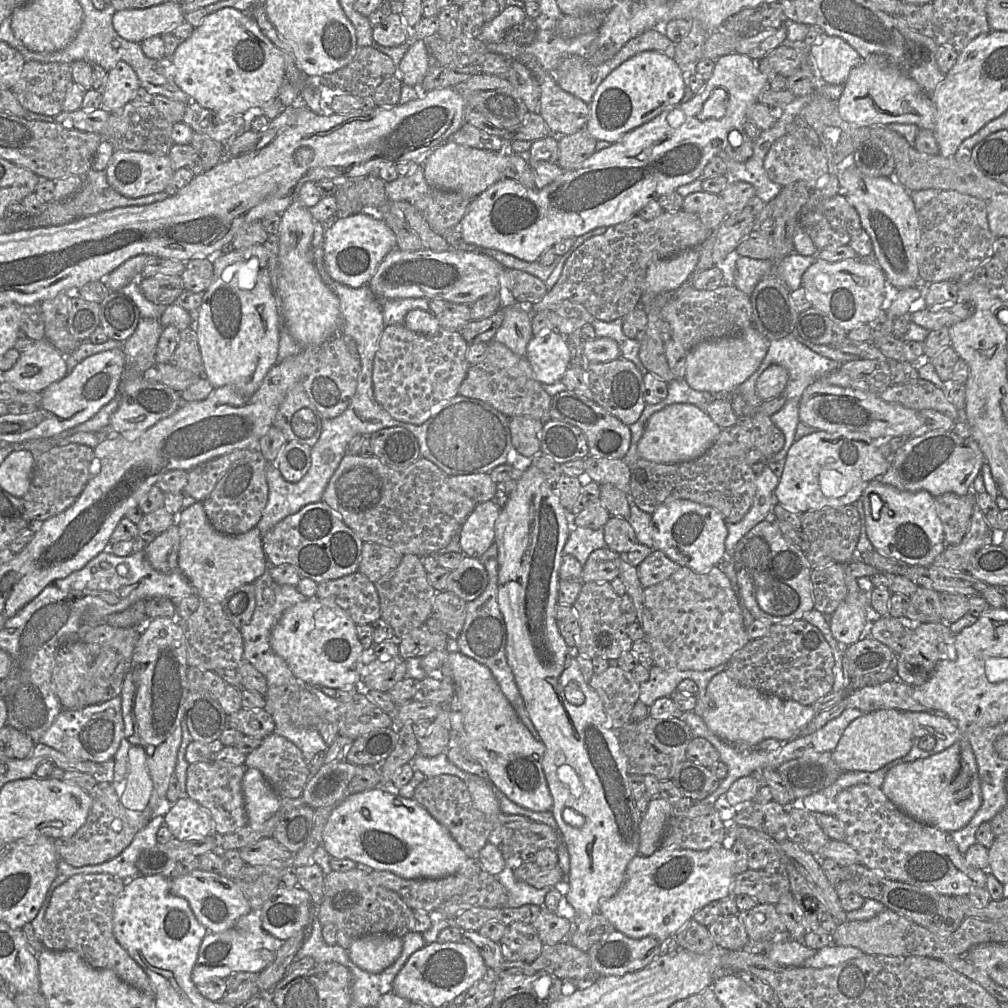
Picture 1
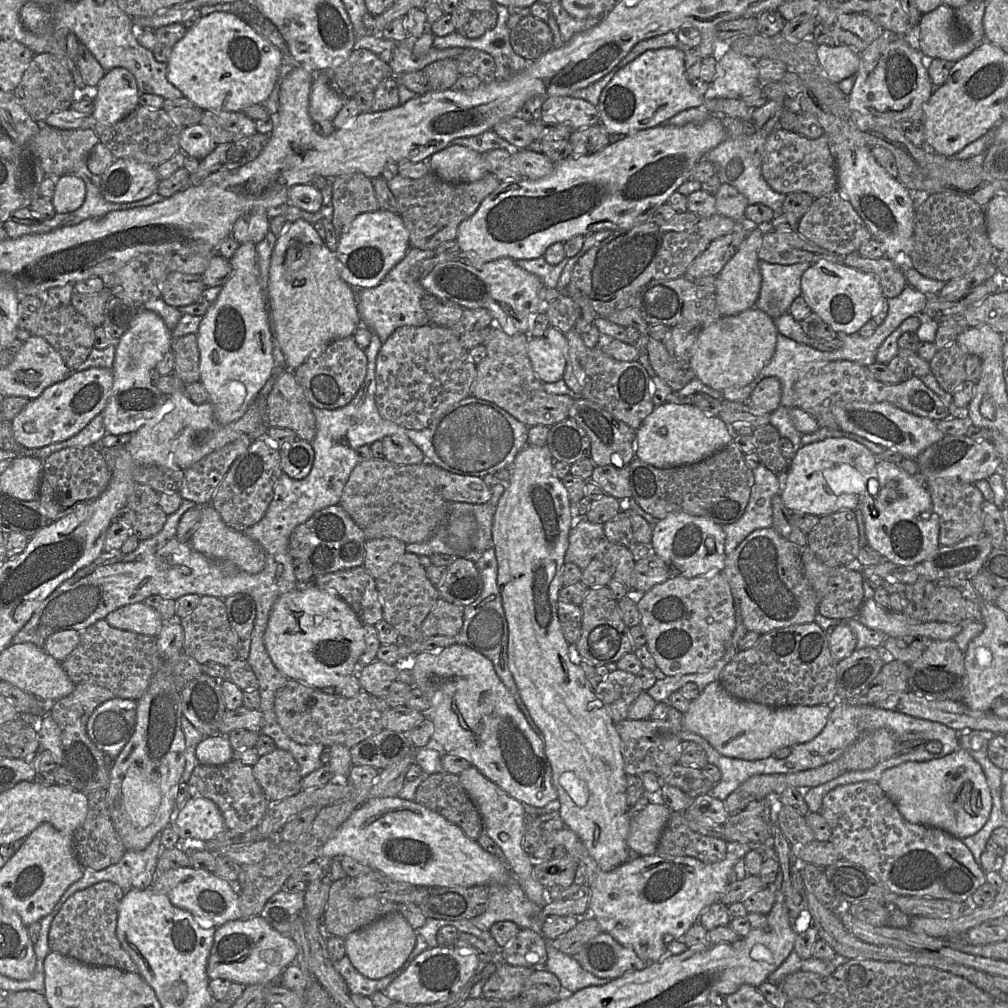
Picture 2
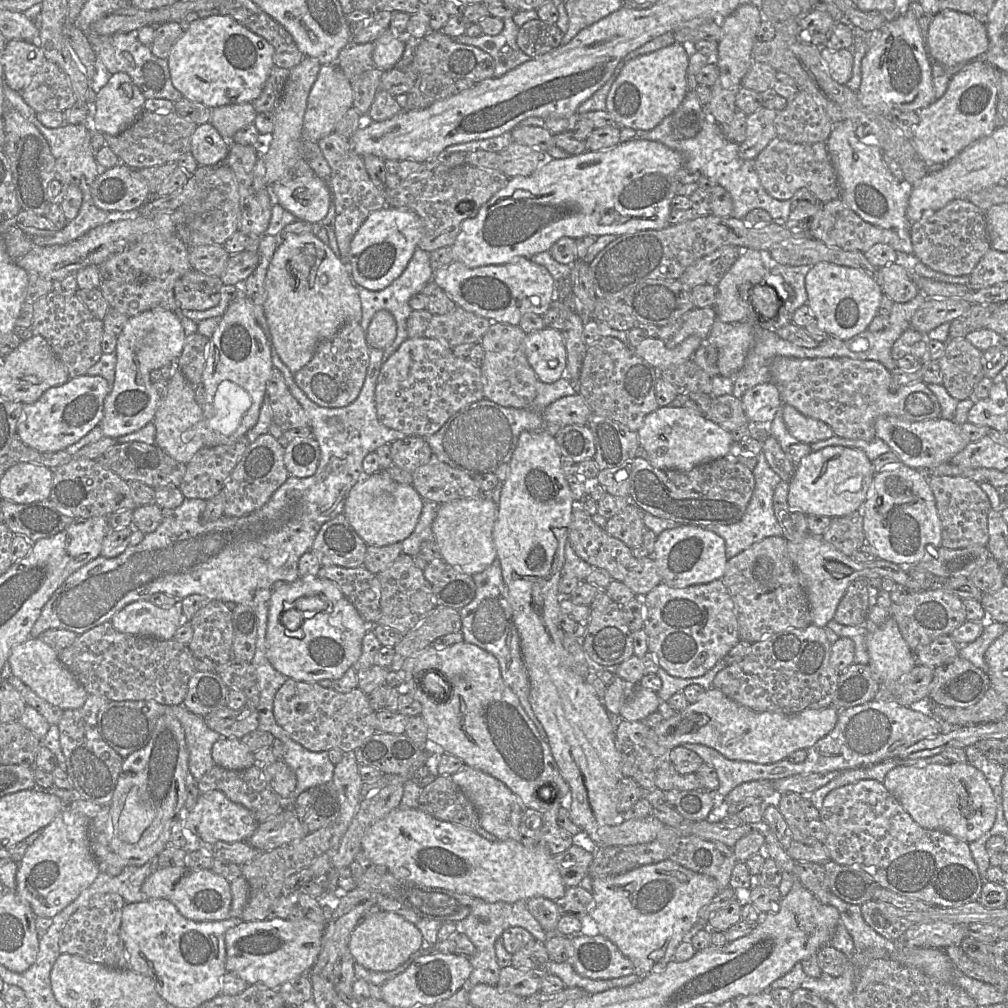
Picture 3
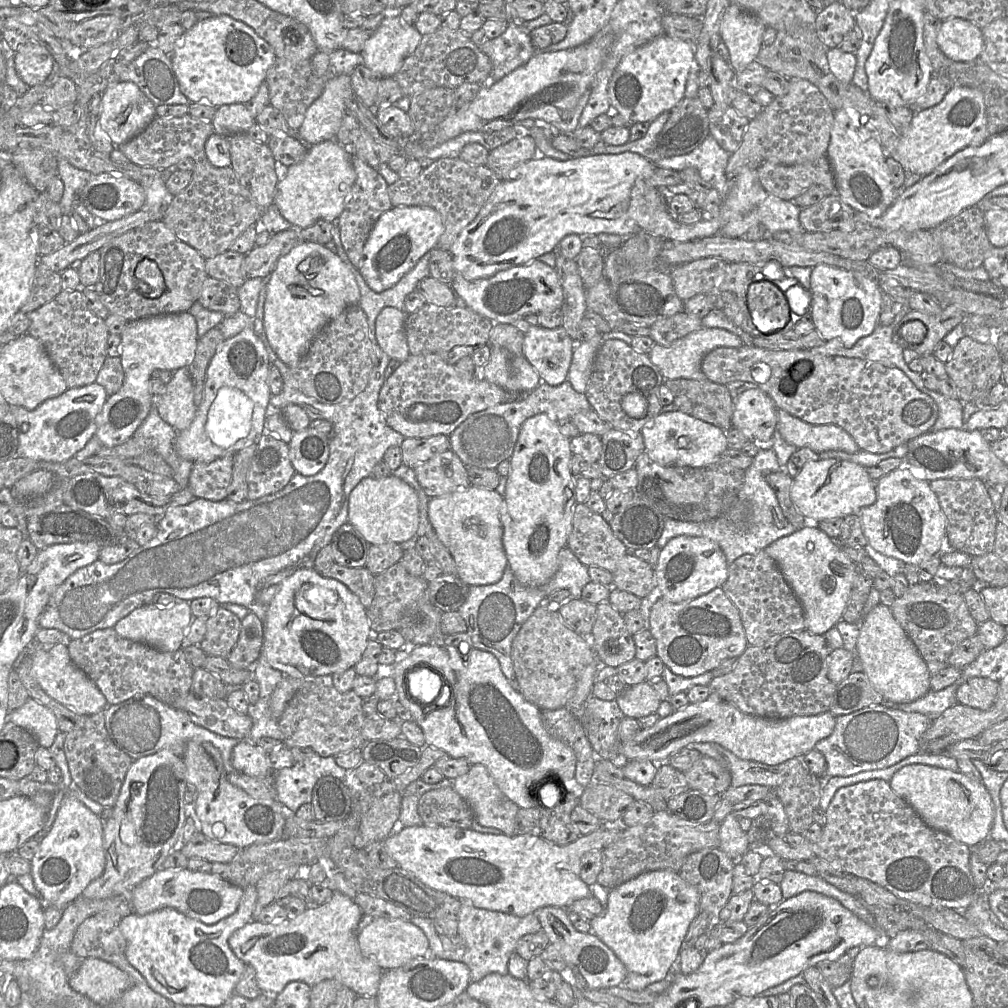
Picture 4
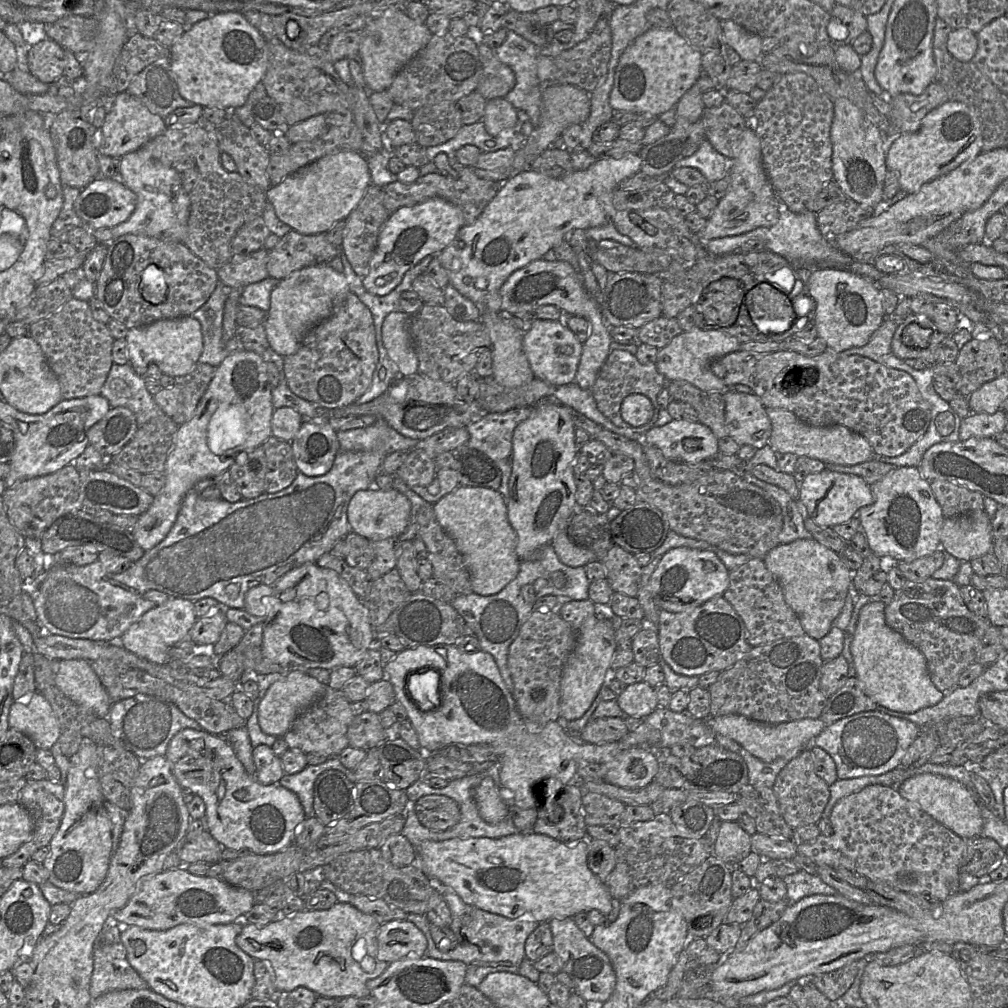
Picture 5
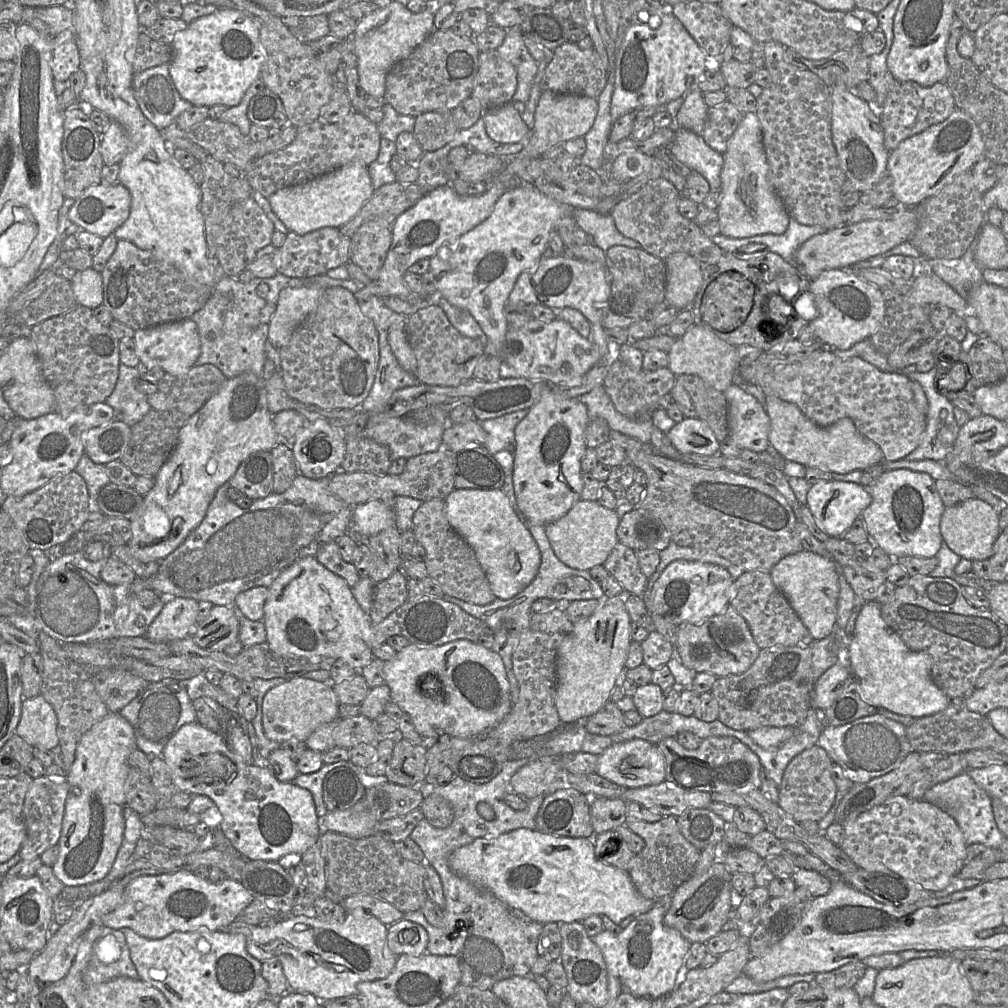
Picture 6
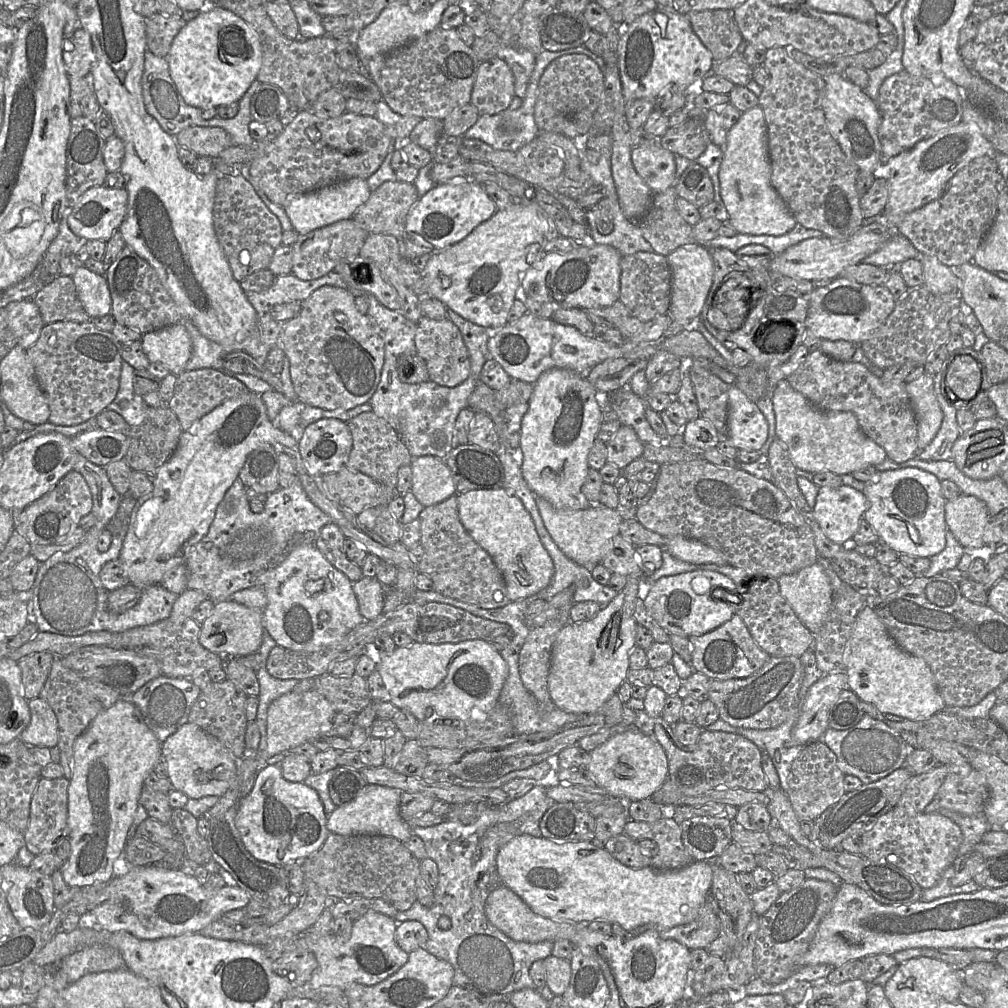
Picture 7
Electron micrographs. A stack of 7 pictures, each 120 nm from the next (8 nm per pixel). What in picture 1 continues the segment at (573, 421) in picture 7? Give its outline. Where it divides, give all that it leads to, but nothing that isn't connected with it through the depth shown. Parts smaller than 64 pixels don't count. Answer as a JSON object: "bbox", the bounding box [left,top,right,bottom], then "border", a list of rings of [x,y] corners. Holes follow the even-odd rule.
{"bbox":[494,465,641,917],"border":[[[531,465],[518,479],[515,489],[509,495],[495,523],[494,541],[498,547],[498,605],[506,625],[507,662],[513,672],[515,682],[523,698],[529,718],[545,745],[542,766],[550,794],[553,798],[551,812],[557,823],[562,843],[566,846],[569,854],[570,872],[567,879],[565,900],[574,908],[579,917],[590,917],[598,912],[600,903],[603,900],[612,897],[623,885],[627,865],[631,859],[639,853],[639,825],[641,817],[635,806],[636,801],[632,796],[629,773],[627,771],[627,759],[622,751],[617,731],[610,726],[609,717],[600,697],[585,681],[576,659],[569,655],[568,645],[560,634],[556,623],[555,608],[558,604],[559,569],[561,558],[564,554],[563,548],[569,537],[569,533],[570,531],[566,520],[566,509],[561,505],[559,496],[555,493],[554,486],[547,482],[544,473],[540,469]]]}

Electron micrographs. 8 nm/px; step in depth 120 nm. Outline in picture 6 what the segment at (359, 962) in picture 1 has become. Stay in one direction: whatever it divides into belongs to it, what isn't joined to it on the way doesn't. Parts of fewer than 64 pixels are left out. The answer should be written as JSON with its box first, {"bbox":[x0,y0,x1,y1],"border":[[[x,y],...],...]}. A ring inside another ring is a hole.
{"bbox":[387,919,428,955],"border":[[[401,919],[388,926],[387,947],[394,955],[426,953],[428,934],[418,923]]]}

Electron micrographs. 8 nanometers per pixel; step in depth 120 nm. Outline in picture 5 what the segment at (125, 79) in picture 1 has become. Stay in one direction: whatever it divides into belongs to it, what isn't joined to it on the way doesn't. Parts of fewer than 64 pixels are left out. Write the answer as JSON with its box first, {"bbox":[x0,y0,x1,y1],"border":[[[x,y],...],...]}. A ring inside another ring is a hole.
{"bbox":[99,91,167,158],"border":[[[127,91],[116,95],[111,109],[107,112],[103,126],[103,137],[99,151],[105,155],[121,158],[145,146],[153,138],[162,134],[167,128],[163,118],[153,114],[135,96]]]}

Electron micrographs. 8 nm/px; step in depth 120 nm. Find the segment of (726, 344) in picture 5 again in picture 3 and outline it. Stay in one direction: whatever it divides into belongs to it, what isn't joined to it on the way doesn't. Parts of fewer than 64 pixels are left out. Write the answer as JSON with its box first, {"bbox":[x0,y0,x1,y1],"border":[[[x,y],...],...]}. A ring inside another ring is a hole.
{"bbox":[634,336,702,372],"border":[[[689,336],[676,347],[669,349],[661,339],[646,337],[634,348],[636,355],[644,359],[658,372],[692,360],[694,353],[700,347],[702,339]]]}

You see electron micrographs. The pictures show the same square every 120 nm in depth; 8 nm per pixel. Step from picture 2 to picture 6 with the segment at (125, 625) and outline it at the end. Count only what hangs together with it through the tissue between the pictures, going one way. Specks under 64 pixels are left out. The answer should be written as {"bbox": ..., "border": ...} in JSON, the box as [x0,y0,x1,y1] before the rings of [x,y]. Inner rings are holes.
{"bbox":[145,597,198,642],"border":[[[175,597],[164,604],[159,615],[148,626],[145,637],[151,642],[170,642],[190,635],[196,626],[198,601]]]}

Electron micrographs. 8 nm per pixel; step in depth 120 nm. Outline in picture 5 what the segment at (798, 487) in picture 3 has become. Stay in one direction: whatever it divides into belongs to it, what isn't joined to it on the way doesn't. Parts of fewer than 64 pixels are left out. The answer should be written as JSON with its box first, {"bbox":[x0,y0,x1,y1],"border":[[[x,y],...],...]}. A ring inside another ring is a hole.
{"bbox":[799,469,874,528],"border":[[[824,469],[819,473],[808,475],[800,483],[799,500],[807,511],[807,517],[819,526],[832,528],[857,517],[861,507],[873,504],[874,494],[871,486],[862,477]]]}

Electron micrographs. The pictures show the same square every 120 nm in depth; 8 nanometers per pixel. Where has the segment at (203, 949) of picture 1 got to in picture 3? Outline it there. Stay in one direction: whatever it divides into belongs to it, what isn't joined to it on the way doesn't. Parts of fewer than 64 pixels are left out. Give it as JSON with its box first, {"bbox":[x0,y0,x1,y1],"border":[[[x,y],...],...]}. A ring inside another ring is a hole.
{"bbox":[224,917,324,989],"border":[[[306,917],[299,921],[280,918],[262,921],[241,919],[224,936],[226,970],[236,973],[249,985],[278,989],[284,982],[307,974],[313,968],[321,951],[324,929],[324,923],[316,923]]]}

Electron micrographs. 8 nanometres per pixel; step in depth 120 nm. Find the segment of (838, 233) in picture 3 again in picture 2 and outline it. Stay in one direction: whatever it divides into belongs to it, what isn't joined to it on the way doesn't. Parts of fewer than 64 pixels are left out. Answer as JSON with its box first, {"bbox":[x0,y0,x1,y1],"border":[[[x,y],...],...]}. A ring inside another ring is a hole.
{"bbox":[797,190,873,256],"border":[[[838,190],[814,199],[809,210],[800,218],[797,232],[817,246],[841,256],[858,252],[863,243],[873,238],[851,203]]]}

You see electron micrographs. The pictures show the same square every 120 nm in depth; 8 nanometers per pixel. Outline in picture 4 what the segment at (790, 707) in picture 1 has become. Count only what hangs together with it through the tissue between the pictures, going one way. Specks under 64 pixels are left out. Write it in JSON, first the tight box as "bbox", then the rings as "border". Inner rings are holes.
{"bbox":[619,692,836,765],"border":[[[712,692],[705,701],[689,703],[671,715],[659,719],[653,726],[640,729],[630,741],[619,743],[619,755],[628,760],[650,760],[658,764],[689,743],[715,742],[739,758],[775,765],[803,756],[814,749],[818,741],[831,735],[836,717],[829,710],[821,714],[784,719],[753,716],[742,712]]]}

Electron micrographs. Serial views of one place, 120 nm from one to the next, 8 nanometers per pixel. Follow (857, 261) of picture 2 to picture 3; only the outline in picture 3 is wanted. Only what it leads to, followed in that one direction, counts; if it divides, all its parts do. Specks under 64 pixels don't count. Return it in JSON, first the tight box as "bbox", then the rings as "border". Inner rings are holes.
{"bbox":[875,262,920,303],"border":[[[896,262],[877,268],[875,281],[883,294],[896,303],[909,302],[920,293],[908,271]]]}

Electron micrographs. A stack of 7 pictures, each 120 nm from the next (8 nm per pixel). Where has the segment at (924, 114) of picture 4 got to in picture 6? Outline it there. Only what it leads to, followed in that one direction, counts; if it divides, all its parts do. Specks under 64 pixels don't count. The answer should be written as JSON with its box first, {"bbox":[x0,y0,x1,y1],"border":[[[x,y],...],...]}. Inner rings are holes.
{"bbox":[887,107,984,207],"border":[[[956,107],[947,119],[904,139],[889,152],[887,174],[892,178],[893,197],[903,206],[915,207],[954,176],[970,170],[983,156],[984,142],[979,127],[969,115]]]}

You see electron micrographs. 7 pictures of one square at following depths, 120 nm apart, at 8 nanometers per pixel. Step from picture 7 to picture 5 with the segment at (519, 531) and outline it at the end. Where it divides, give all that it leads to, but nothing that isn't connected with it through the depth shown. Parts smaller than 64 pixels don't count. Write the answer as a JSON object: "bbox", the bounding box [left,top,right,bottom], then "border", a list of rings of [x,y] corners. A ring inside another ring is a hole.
{"bbox":[433,486,519,596],"border":[[[458,486],[433,504],[438,523],[454,540],[471,574],[472,591],[481,596],[499,593],[519,572],[517,535],[508,521],[507,504],[498,490]]]}

